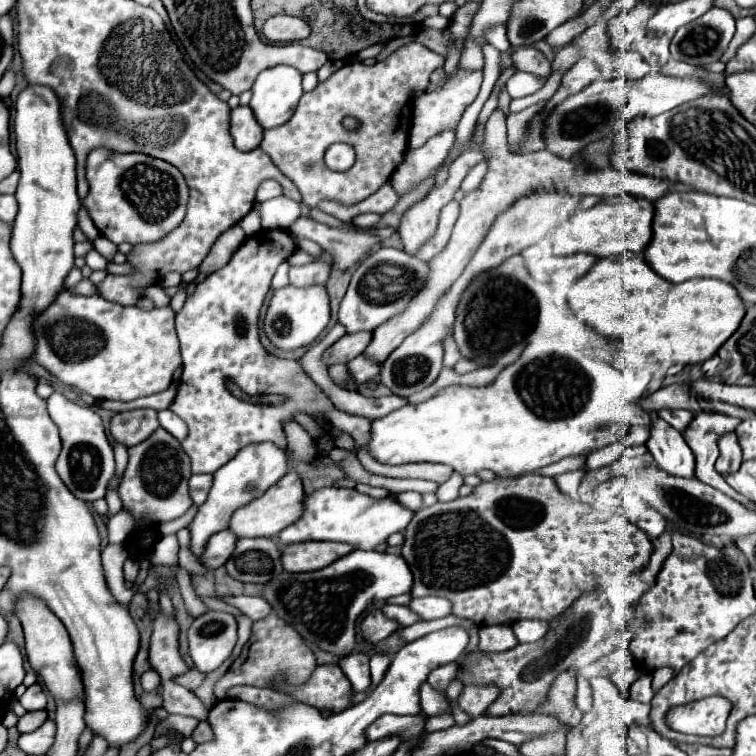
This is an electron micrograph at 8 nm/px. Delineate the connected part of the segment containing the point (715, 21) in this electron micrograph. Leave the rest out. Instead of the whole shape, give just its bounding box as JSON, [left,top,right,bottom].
[672,7,734,65]

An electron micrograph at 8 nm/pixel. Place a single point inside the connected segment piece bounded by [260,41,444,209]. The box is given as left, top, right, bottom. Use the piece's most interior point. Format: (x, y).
(379, 95)

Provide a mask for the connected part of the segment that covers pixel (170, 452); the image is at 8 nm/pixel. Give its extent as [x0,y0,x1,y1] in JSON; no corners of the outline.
[118,427,194,553]

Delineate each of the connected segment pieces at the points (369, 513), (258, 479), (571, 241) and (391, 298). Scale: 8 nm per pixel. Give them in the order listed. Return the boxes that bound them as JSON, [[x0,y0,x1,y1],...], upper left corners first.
[[280,487,414,551],[190,443,288,557],[552,195,654,257],[338,247,426,333]]

